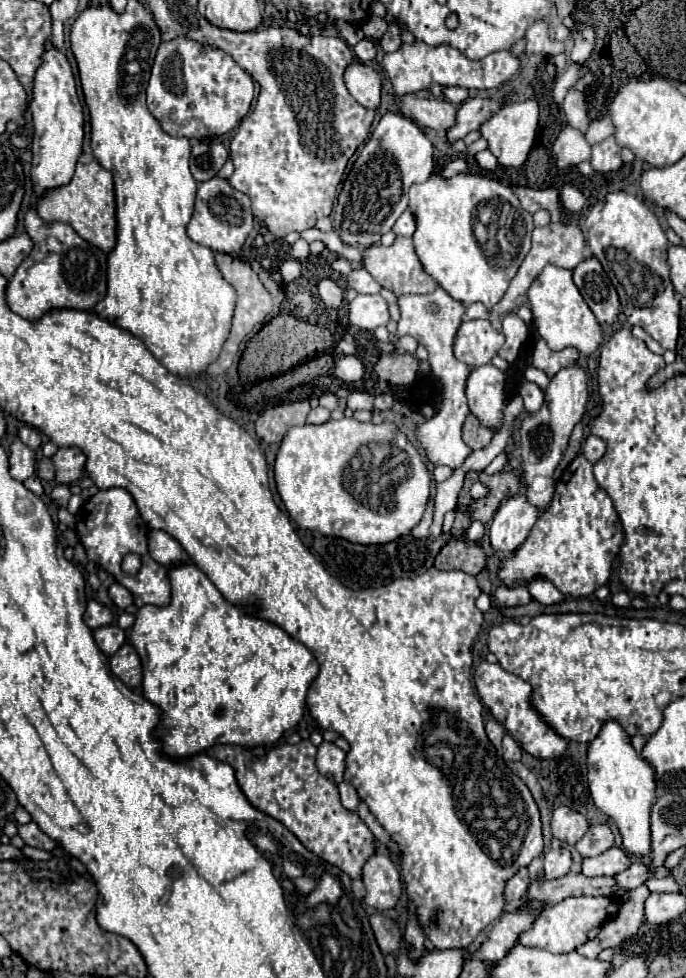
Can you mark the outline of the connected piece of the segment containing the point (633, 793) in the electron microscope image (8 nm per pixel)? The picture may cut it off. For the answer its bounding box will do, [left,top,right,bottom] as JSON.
[588,721,656,855]

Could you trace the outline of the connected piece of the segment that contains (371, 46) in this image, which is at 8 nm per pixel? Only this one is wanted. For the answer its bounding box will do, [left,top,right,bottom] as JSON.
[353,39,378,61]

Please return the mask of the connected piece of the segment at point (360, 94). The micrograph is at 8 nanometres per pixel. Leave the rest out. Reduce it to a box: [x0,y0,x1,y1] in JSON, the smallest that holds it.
[344,61,382,109]

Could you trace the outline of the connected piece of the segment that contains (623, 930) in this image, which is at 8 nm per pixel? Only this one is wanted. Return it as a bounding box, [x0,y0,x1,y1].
[576,885,650,959]

